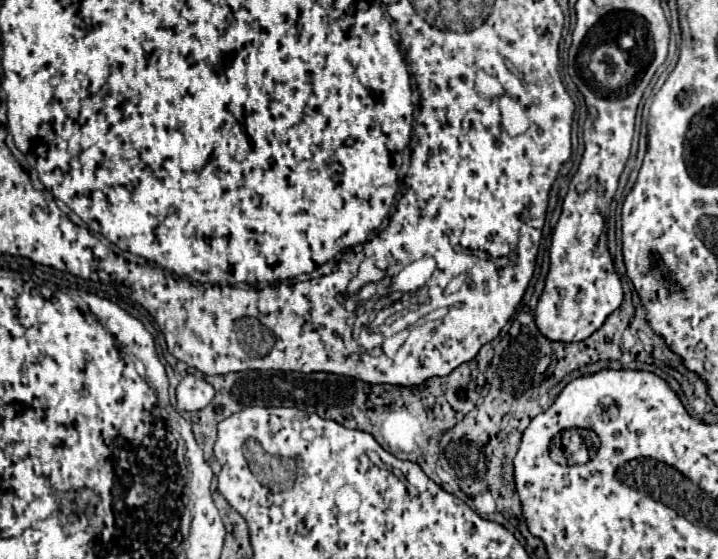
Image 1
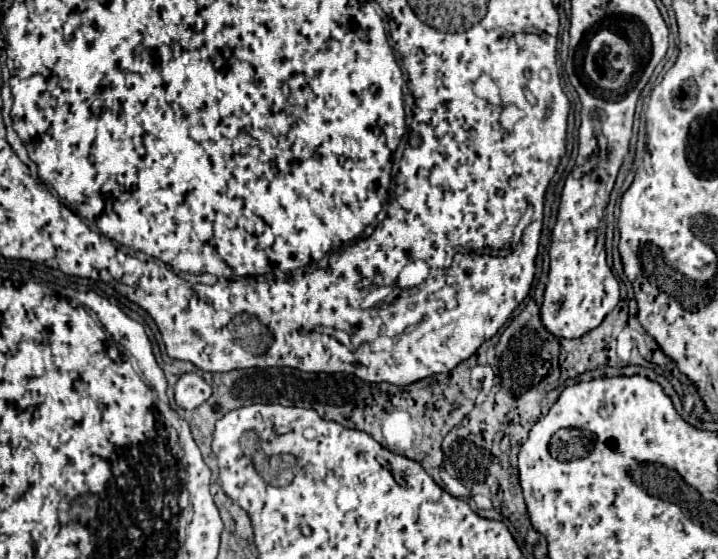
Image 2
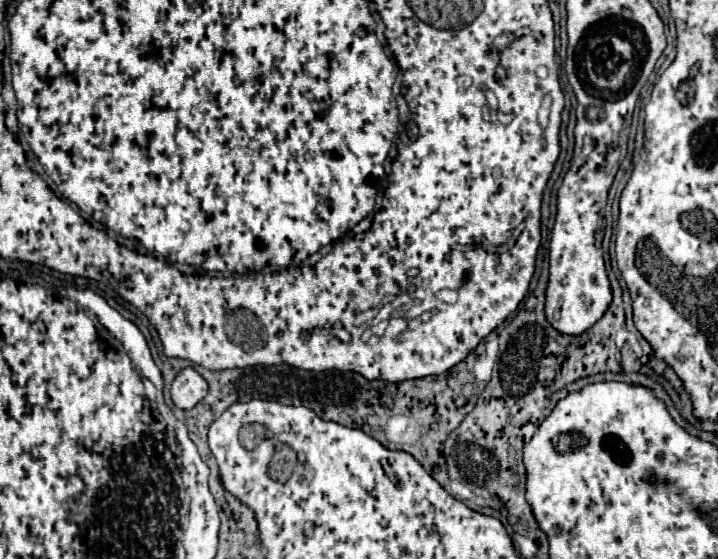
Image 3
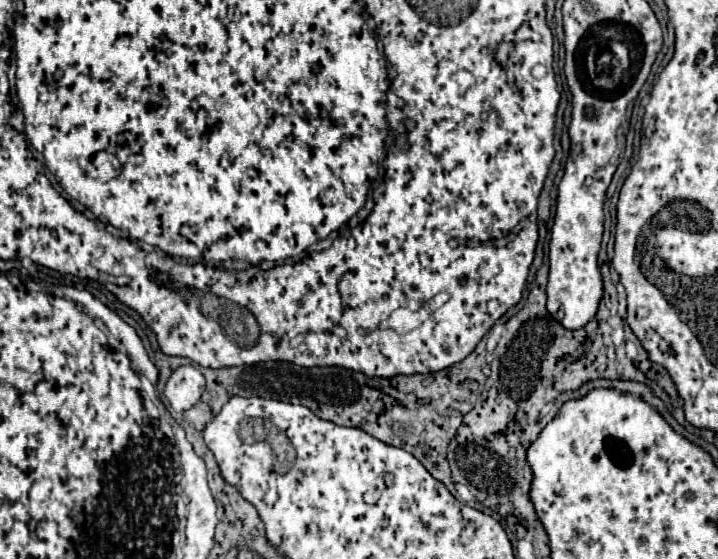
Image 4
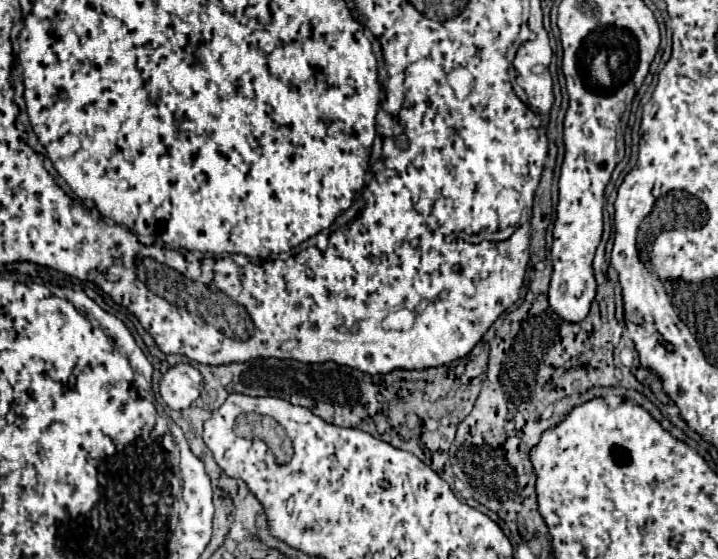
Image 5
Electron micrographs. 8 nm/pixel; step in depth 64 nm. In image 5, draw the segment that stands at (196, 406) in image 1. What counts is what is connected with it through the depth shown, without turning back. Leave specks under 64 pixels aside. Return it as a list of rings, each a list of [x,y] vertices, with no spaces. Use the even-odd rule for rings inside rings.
[[[190,364],[172,366],[162,382],[160,396],[172,410],[186,410],[202,392],[202,374]]]

